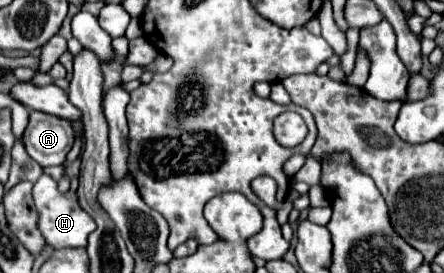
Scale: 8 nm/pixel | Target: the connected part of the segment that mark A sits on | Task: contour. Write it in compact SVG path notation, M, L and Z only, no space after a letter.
M30 111L30 123L24 131L24 147L34 161L42 167L62 165L72 143L74 133L69 120Z

